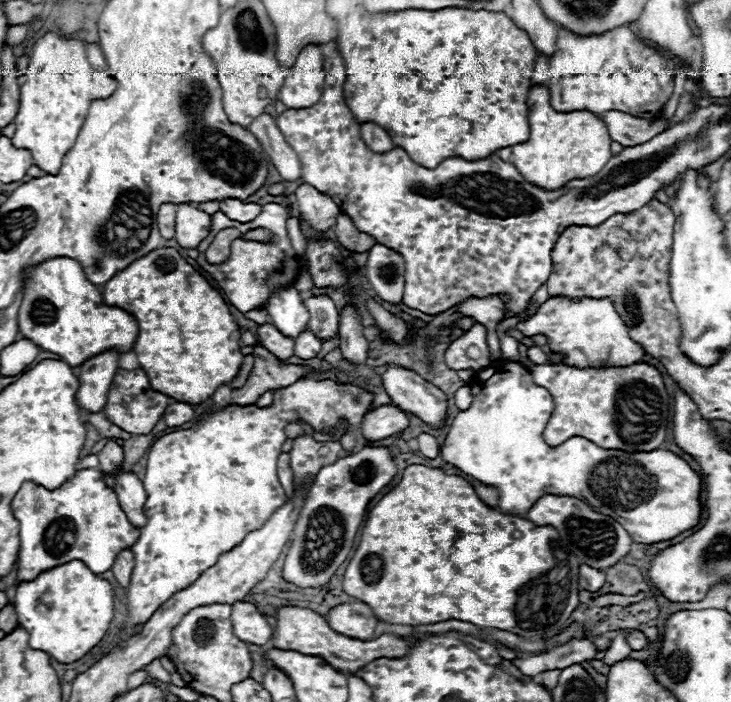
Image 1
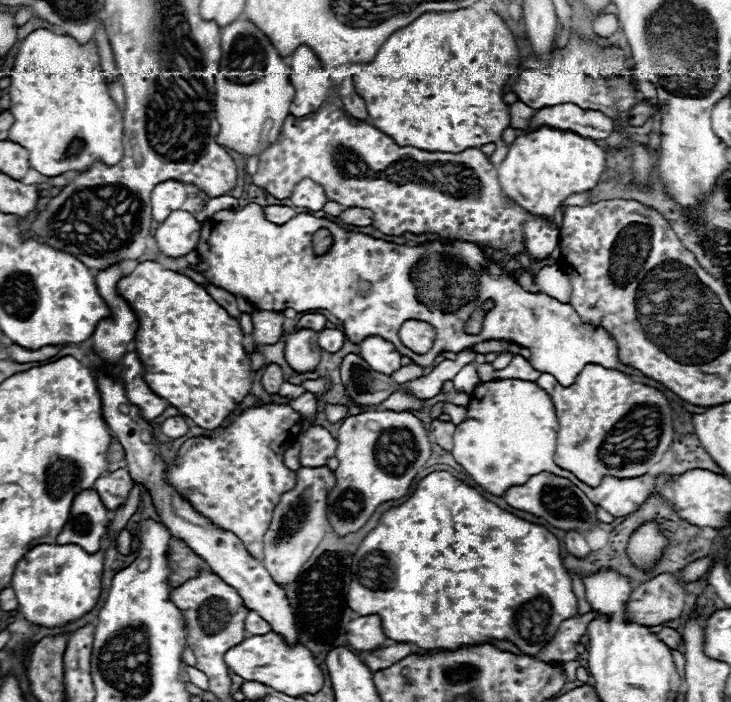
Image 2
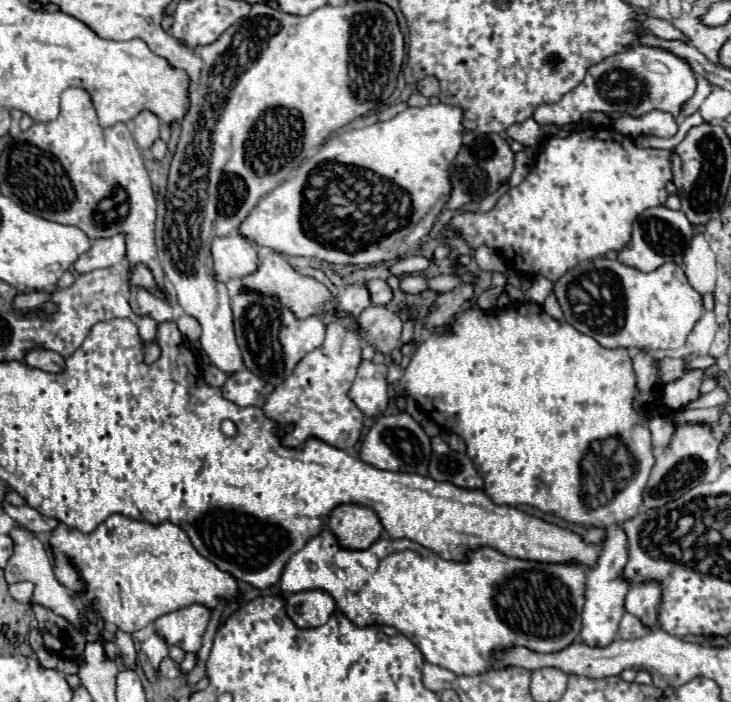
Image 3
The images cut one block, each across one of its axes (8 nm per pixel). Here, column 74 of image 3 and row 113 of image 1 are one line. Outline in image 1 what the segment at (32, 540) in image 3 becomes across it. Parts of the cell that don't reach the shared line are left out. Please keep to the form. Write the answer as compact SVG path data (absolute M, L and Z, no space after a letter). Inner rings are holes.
M616 110L604 112L600 114L600 118L606 122L610 138L622 144L624 148L644 144L670 128L670 118L646 120L646 118L636 118L624 112L616 112Z

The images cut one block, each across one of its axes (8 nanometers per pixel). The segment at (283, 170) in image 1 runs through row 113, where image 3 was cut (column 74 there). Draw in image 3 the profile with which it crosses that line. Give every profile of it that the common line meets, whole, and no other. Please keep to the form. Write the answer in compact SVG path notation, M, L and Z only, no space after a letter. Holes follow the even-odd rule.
M116 234L112 238L100 238L92 242L92 248L76 260L74 268L78 274L86 274L98 268L108 268L108 266L118 266L126 260L126 236Z

